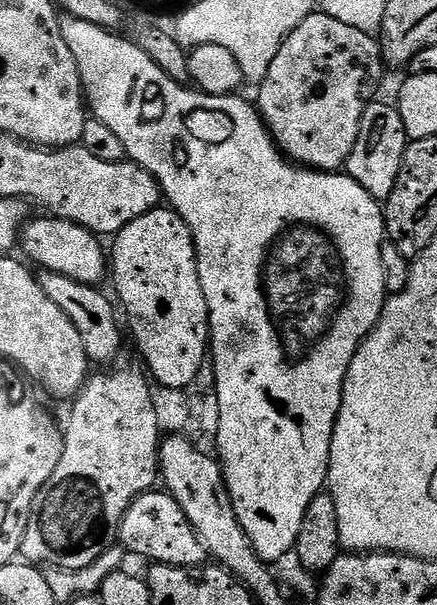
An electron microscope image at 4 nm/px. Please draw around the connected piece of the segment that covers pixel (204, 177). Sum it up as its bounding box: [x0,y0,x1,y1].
[61,16,388,564]

